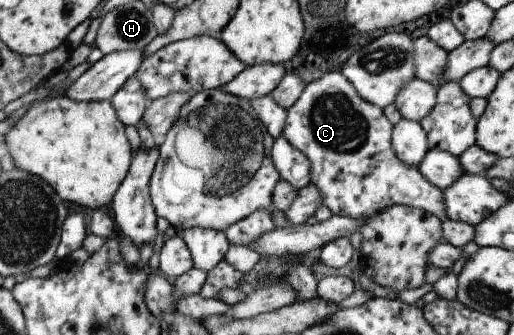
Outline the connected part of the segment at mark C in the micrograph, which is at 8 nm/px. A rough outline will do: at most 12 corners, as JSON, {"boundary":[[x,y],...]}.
{"boundary":[[340,71],[305,84],[282,138],[332,215],[448,219]]}

